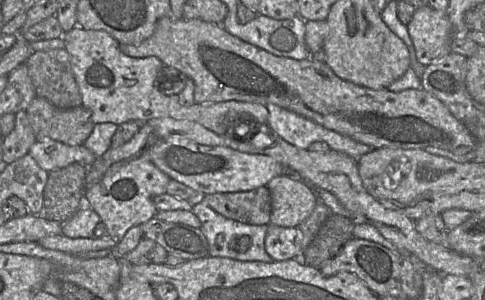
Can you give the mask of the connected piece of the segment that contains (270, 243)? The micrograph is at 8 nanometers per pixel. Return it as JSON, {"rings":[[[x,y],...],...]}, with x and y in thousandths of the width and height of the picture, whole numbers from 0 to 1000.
{"rings":[[[553,747],[544,823],[565,870],[610,860],[616,843],[619,780],[612,757]]]}

